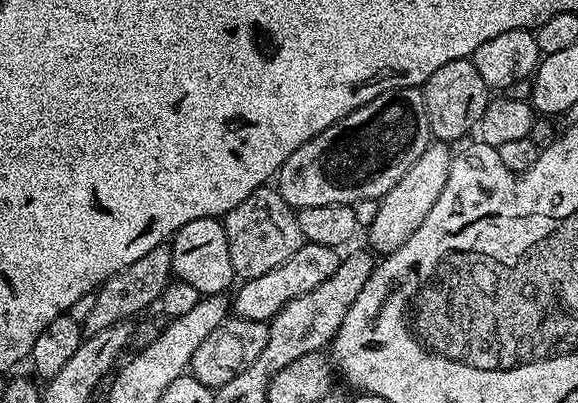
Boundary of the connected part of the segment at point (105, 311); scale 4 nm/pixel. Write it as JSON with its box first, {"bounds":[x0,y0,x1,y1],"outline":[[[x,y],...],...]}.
{"bounds":[84,246,173,334],"outline":[[[163,246],[156,250],[148,250],[144,258],[132,262],[132,266],[120,270],[112,278],[105,280],[101,288],[95,291],[96,306],[93,307],[93,311],[89,313],[84,323],[85,331],[93,334],[100,330],[108,330],[113,324],[129,321],[131,319],[129,316],[137,317],[145,313],[149,309],[146,308],[149,304],[157,305],[162,291],[172,279],[173,271],[169,247]]]}

